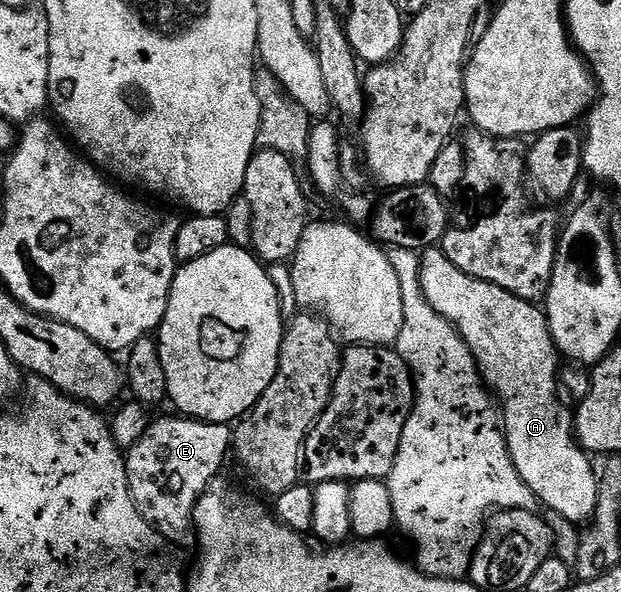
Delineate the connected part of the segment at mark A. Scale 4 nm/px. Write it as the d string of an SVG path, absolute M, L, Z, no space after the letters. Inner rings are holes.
M429 248L420 254L420 287L434 310L464 337L480 366L480 377L498 399L502 407L504 439L514 460L514 468L518 468L518 476L522 476L539 501L541 498L549 506L547 509L551 513L577 524L587 523L596 513L600 482L597 471L596 474L592 471L593 459L576 441L573 411L565 405L558 393L558 355L543 309L506 292L506 288L498 288L462 272L450 264L440 248Z

